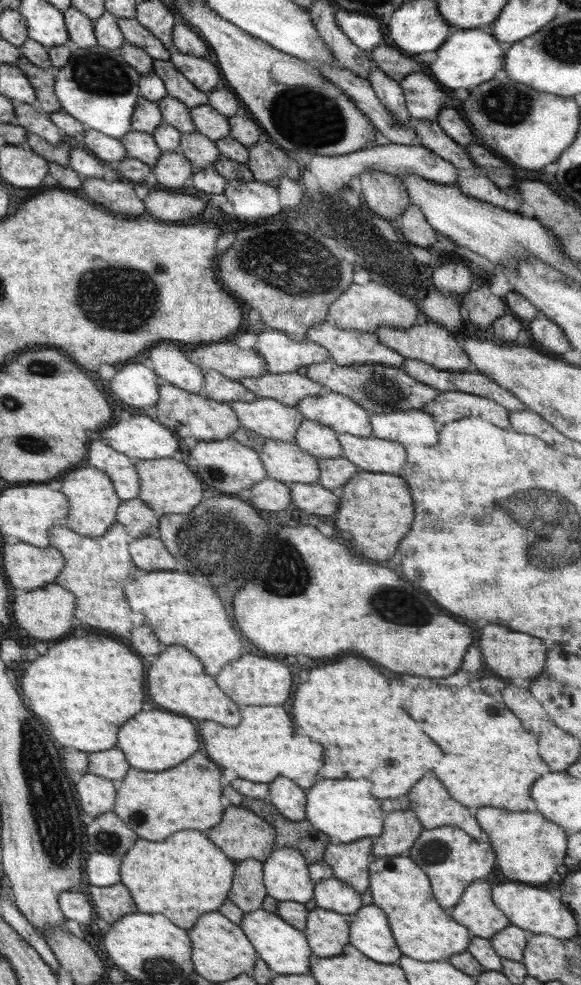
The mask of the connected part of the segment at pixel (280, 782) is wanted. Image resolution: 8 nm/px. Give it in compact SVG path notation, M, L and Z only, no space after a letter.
M276 778L268 783L269 793L264 800L272 803L285 818L302 822L307 820L307 792L296 784L288 778Z

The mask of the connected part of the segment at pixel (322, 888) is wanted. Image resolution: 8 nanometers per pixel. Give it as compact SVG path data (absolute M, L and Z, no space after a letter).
M336 877L315 882L315 902L318 908L351 915L362 908L361 893Z

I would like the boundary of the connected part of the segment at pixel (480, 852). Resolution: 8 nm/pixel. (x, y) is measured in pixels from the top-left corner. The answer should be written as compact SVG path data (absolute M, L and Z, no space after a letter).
M459 827L425 829L407 855L426 871L435 898L440 906L448 910L459 904L471 882L486 881L488 874L494 872L494 866L497 865L495 847L486 842L480 844L479 840Z

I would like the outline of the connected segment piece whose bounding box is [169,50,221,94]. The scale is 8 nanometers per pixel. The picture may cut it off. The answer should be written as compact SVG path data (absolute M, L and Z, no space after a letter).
M177 50L172 53L169 60L175 63L175 66L195 83L196 87L207 94L210 94L220 82L221 70L206 58L198 58L196 55L184 54L183 51Z

